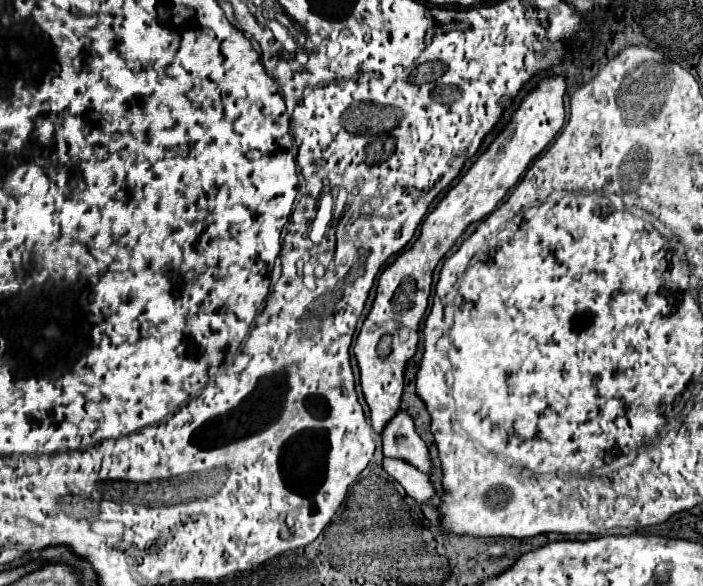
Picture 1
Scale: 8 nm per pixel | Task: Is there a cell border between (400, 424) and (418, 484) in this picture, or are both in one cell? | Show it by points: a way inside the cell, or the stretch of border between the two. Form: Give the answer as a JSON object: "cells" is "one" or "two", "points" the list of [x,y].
{"cells":"two","points":[[385,457],[410,461],[411,465],[417,466],[417,469],[420,469],[423,473],[426,473],[426,476],[429,476]]}

